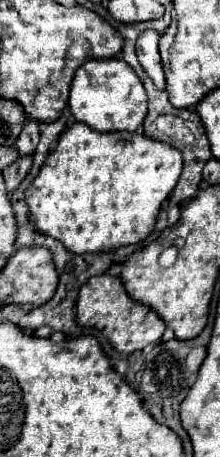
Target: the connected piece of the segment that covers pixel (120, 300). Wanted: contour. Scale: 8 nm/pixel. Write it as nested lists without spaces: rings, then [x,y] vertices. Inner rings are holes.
[[[95,275],[81,287],[77,299],[77,323],[81,327],[95,327],[101,331],[115,351],[123,355],[131,355],[137,349],[145,349],[147,345],[157,343],[167,327],[155,309],[131,299],[121,279],[111,275]]]

